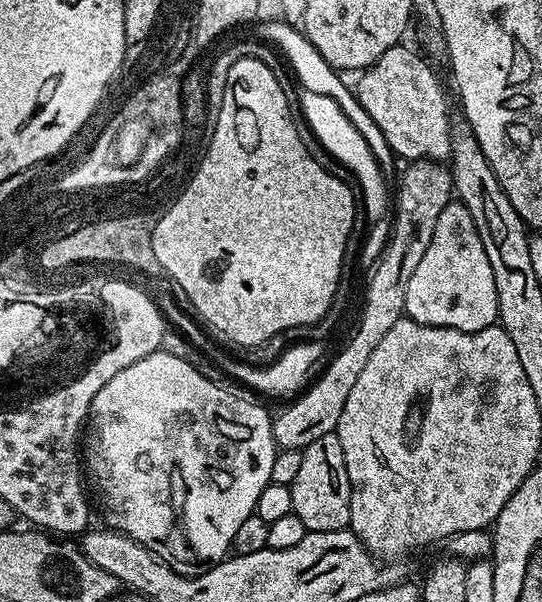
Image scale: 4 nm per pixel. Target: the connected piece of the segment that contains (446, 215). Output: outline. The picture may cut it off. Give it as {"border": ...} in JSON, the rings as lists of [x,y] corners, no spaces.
{"border":[[[451,201],[445,208],[445,212],[437,216],[437,228],[433,228],[433,240],[429,248],[425,248],[425,256],[421,256],[421,264],[417,264],[417,272],[413,272],[409,280],[403,309],[406,317],[426,326],[477,332],[481,328],[496,325],[499,305],[497,304],[497,284],[493,284],[493,268],[489,268],[489,256],[485,256],[485,248],[481,244],[477,224],[473,224],[473,216],[469,216],[469,208],[465,208],[462,202]]]}

